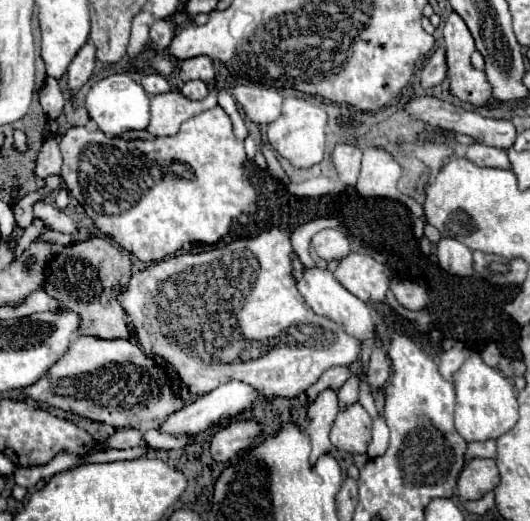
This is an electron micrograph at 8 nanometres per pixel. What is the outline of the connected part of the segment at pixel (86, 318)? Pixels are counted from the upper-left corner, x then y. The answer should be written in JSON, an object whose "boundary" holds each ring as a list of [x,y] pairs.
{"boundary":[[[90,237],[66,247],[60,247],[46,265],[44,291],[60,301],[56,313],[74,311],[80,317],[80,335],[104,337],[104,339],[128,339],[130,329],[126,315],[116,301],[116,295],[130,281],[130,257],[126,251],[112,247],[106,237]]]}

